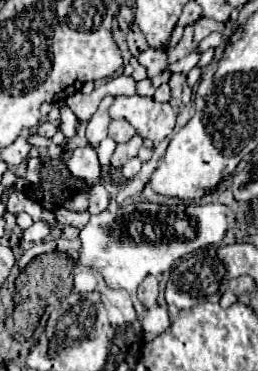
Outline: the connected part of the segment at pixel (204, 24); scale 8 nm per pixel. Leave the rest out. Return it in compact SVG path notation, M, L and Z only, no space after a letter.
M200 18L194 24L194 43L197 45L203 38L209 36L211 32L221 30L221 24L217 24L215 20L208 18Z

